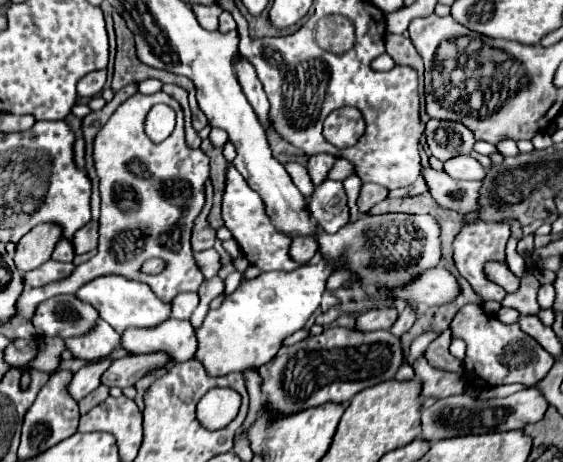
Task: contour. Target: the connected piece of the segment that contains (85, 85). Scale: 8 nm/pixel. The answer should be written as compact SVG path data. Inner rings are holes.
M92 71L78 83L78 95L80 97L94 97L104 89L106 83L106 71Z

